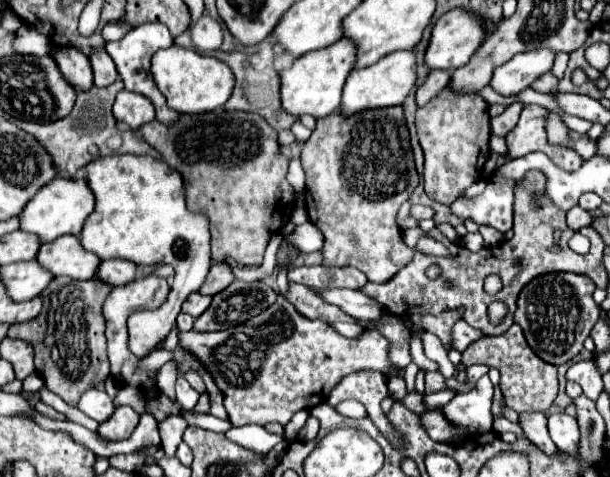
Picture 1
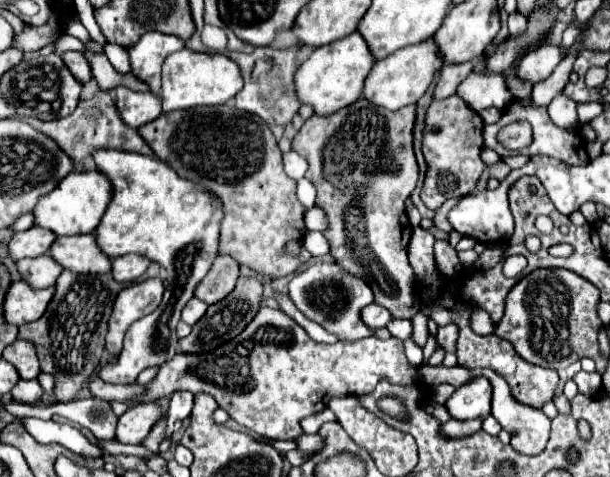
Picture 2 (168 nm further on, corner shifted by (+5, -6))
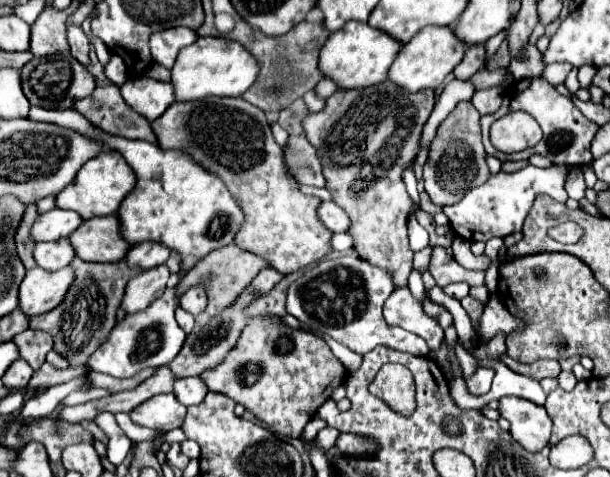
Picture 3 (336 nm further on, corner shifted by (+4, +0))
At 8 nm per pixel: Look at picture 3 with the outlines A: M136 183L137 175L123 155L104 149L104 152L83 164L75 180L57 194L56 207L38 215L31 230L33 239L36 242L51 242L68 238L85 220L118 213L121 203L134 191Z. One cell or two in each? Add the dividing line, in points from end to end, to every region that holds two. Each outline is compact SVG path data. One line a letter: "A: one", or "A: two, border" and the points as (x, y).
A: two, border (56, 207), (72, 209), (84, 220)

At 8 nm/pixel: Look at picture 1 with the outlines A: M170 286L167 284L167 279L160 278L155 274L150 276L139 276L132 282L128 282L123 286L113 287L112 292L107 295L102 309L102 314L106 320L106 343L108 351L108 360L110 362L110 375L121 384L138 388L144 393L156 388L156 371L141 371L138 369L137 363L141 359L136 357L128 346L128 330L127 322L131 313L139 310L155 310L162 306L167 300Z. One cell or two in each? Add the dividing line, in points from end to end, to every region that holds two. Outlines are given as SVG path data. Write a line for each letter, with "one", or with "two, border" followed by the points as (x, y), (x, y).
A: one

